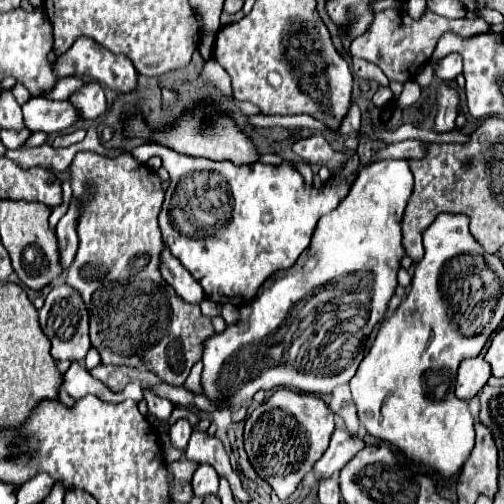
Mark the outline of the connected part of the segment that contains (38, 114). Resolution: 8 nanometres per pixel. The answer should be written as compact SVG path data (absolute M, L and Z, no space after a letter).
M44 96L38 98L30 98L24 106L24 122L26 128L40 130L46 134L54 134L54 132L62 132L70 126L74 126L82 116L78 114L78 108L68 102L68 100L50 100Z

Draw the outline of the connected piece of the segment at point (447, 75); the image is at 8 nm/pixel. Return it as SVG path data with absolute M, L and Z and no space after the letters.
M456 52L444 56L438 64L434 64L434 72L436 72L438 78L444 80L444 82L454 80L454 78L462 72L462 56L456 54Z

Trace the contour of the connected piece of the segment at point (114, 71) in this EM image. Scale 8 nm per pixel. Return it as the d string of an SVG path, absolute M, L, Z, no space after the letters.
M78 38L68 52L64 52L62 56L58 56L52 62L52 70L56 74L56 78L66 78L66 76L78 76L78 78L90 78L96 80L100 84L104 84L106 88L114 90L114 92L132 92L138 86L138 72L134 68L134 64L130 62L130 58L122 56L122 54L114 54L110 50L106 50L102 44L94 42L92 38Z

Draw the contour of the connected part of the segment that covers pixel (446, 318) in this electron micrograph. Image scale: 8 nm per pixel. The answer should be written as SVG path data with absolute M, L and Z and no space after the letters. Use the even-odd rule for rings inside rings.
M448 212L438 214L436 220L424 230L424 250L426 254L416 264L406 300L398 306L392 318L382 322L368 356L364 356L354 378L350 380L350 390L358 408L358 418L370 436L388 442L388 446L400 450L416 466L432 470L446 480L462 468L474 448L474 418L468 410L468 402L456 398L454 394L456 370L460 360L480 354L488 340L488 336L464 336L454 322L456 312L452 310L452 304L456 304L454 298L460 298L458 304L462 302L464 292L468 290L466 278L474 264L478 264L476 260L484 260L486 252L468 232L468 216ZM446 276L450 276L450 302L442 292L442 280Z

